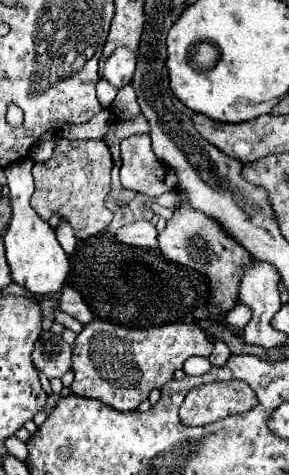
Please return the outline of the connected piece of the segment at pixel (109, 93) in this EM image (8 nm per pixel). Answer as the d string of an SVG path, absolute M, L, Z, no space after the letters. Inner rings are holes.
M101 78L97 82L97 98L103 108L111 106L111 102L115 100L115 94L117 94L117 88L113 88L113 84L109 84L109 82L105 82L105 78Z

